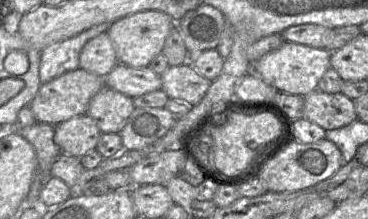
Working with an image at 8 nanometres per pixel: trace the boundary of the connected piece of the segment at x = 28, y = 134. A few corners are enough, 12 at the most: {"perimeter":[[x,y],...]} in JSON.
{"perimeter":[[36,122],[20,135],[34,148],[40,170],[61,154],[55,126]]}

